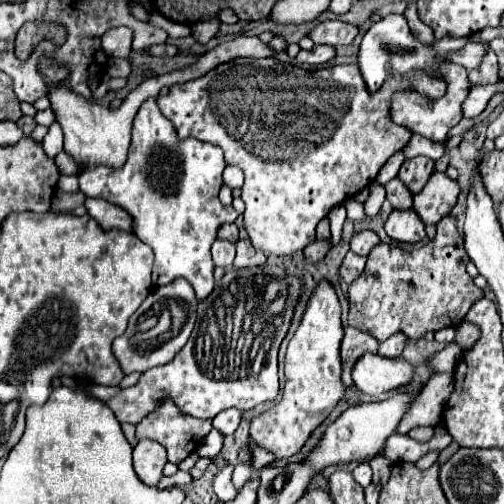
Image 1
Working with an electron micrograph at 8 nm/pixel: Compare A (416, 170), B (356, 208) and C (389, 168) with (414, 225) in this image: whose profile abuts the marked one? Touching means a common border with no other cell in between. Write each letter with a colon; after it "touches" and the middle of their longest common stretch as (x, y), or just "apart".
A: apart
B: apart
C: apart

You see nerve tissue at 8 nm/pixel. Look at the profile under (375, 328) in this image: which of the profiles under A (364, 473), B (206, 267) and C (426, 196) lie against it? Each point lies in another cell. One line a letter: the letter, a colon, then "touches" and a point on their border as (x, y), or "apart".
A: apart
B: apart
C: touches (441, 219)

